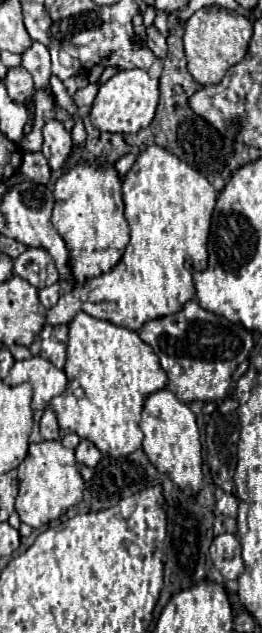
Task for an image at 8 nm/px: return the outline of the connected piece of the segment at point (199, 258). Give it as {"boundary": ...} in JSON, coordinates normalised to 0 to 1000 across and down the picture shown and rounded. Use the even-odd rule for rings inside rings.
{"boundary":[[[565,231],[481,275],[481,284],[466,291],[466,310],[473,341],[496,357],[496,385],[481,389],[458,417],[427,430],[328,442],[313,452],[282,452],[252,464],[237,464],[221,480],[183,490],[176,512],[260,512],[298,493],[328,493],[443,515],[534,521],[573,506],[687,493],[687,487],[702,487],[702,480],[740,471],[748,458],[733,442],[733,423],[779,427],[794,420],[786,385],[802,367],[802,341],[824,322],[824,300],[809,297],[809,291],[763,272],[679,253],[641,237],[611,231]]]}

